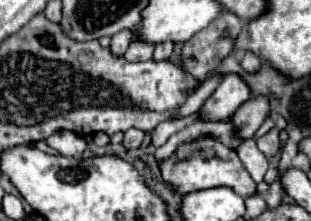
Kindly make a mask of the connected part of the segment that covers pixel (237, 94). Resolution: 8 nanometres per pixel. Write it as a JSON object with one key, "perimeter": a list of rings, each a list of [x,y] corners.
{"perimeter":[[[227,74],[219,88],[205,100],[201,106],[205,120],[225,120],[229,118],[243,102],[251,98],[249,84],[239,74]]]}

